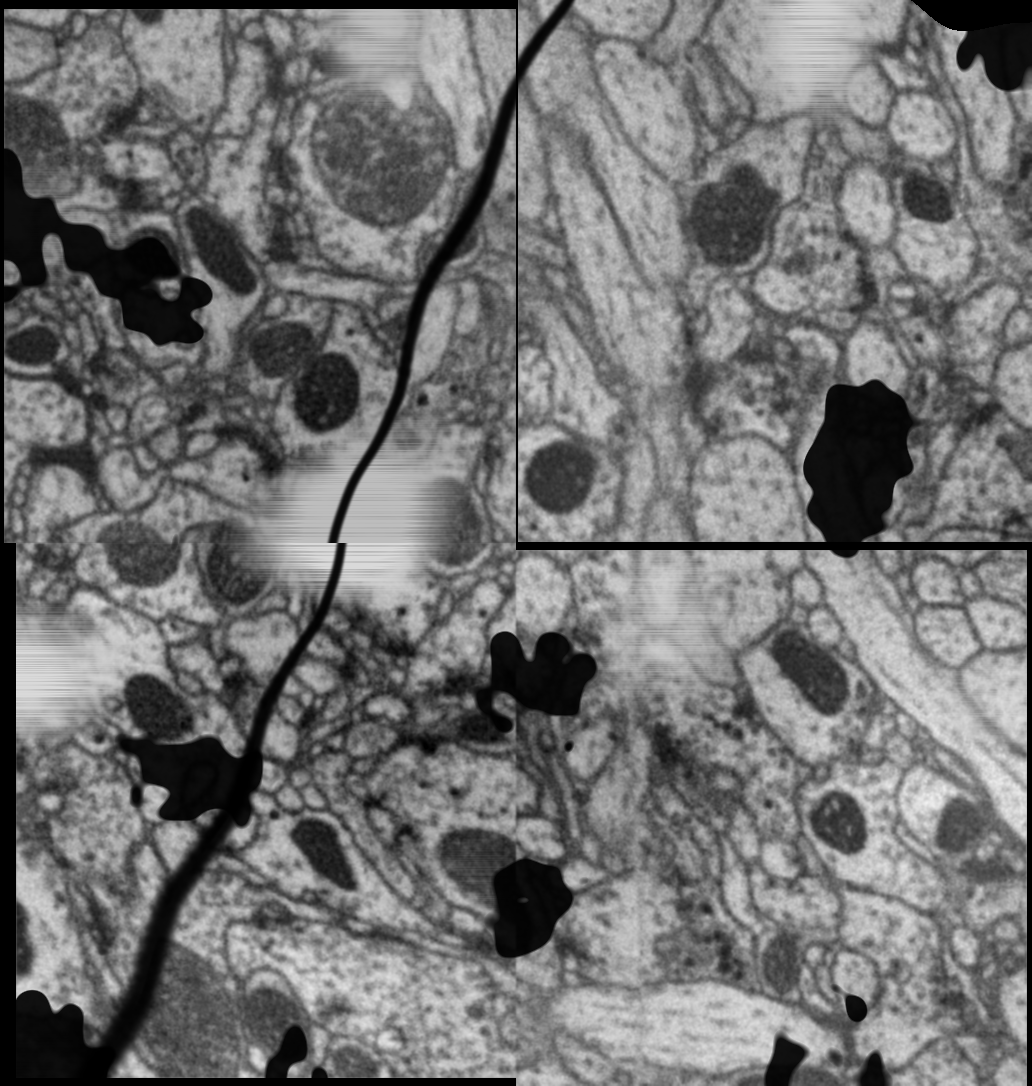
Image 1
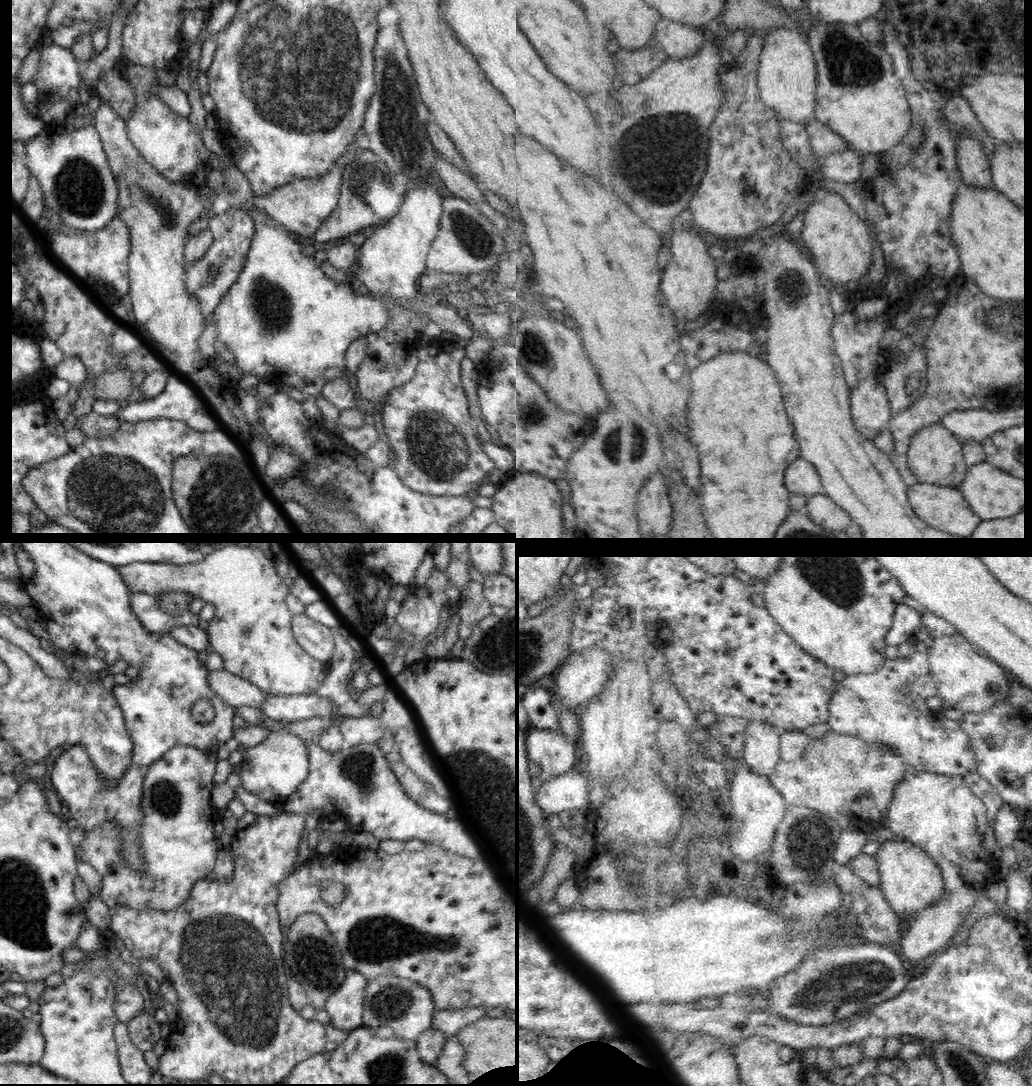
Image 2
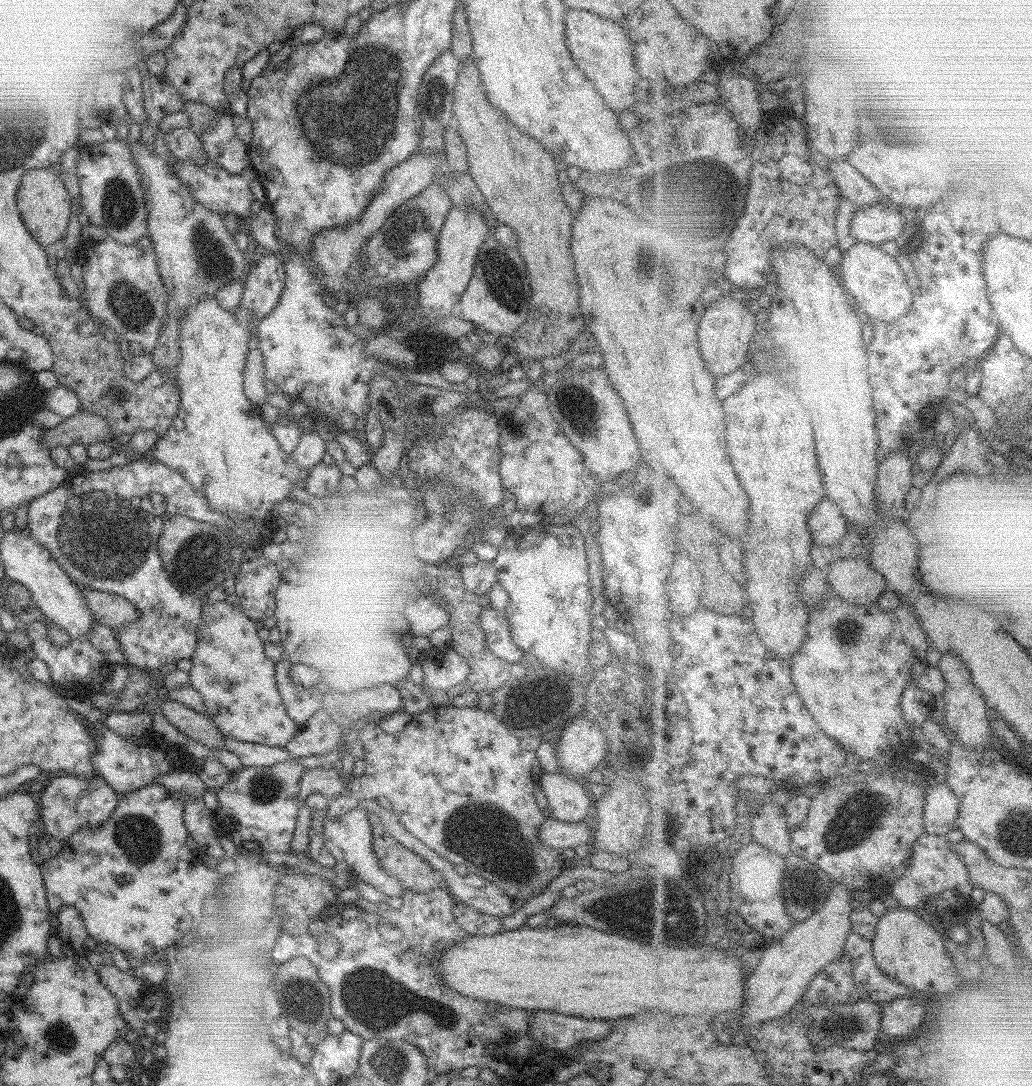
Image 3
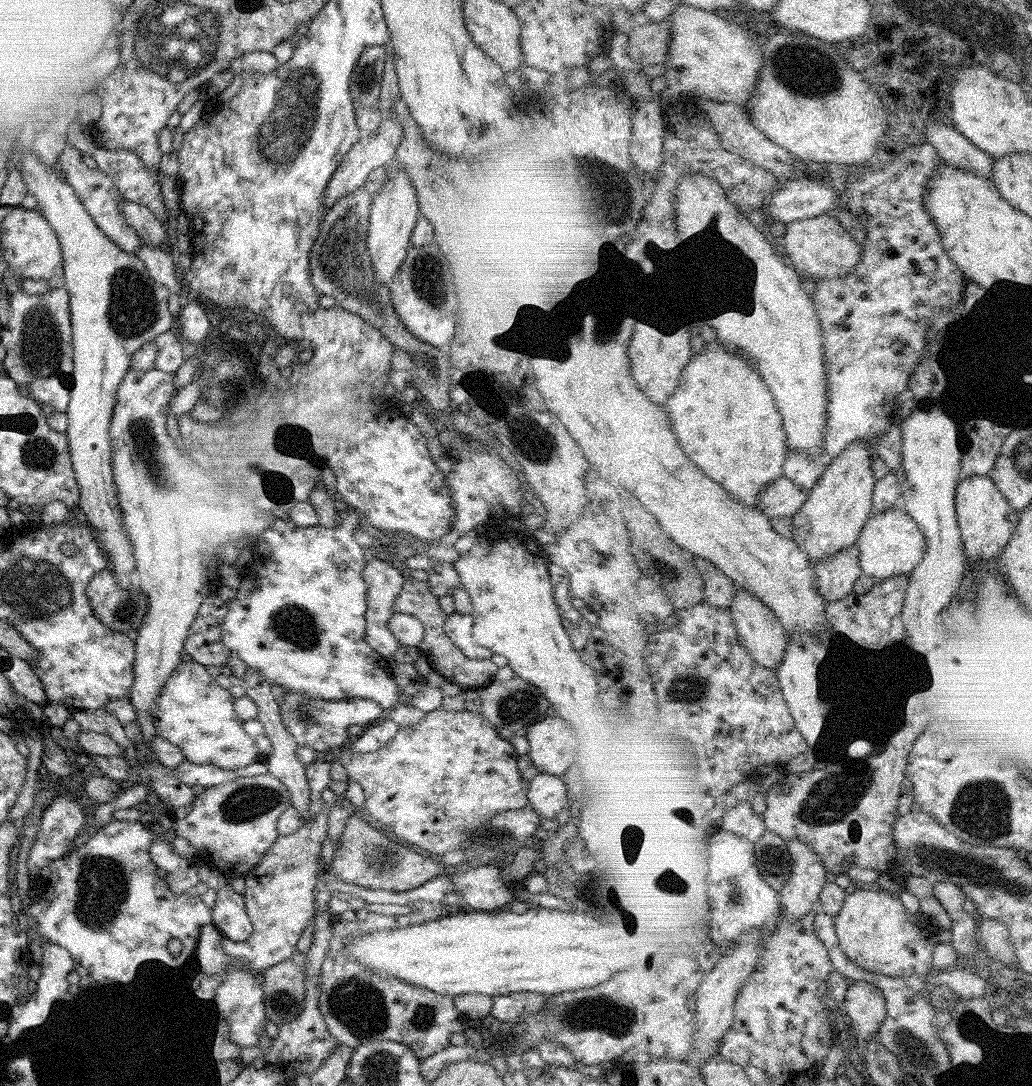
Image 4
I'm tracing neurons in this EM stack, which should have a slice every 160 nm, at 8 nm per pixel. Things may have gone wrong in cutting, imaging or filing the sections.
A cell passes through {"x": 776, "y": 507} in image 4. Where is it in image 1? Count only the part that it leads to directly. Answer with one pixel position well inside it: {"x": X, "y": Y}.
{"x": 807, "y": 589}

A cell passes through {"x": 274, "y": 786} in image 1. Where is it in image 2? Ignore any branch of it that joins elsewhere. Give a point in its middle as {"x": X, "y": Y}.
{"x": 280, "y": 709}

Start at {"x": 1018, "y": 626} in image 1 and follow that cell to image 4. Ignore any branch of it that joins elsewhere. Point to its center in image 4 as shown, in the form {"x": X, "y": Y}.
{"x": 988, "y": 524}

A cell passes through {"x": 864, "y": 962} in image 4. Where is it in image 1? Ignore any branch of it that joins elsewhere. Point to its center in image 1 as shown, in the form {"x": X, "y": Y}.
{"x": 856, "y": 978}

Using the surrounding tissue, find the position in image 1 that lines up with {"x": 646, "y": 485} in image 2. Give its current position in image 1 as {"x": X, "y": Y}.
{"x": 647, "y": 581}

